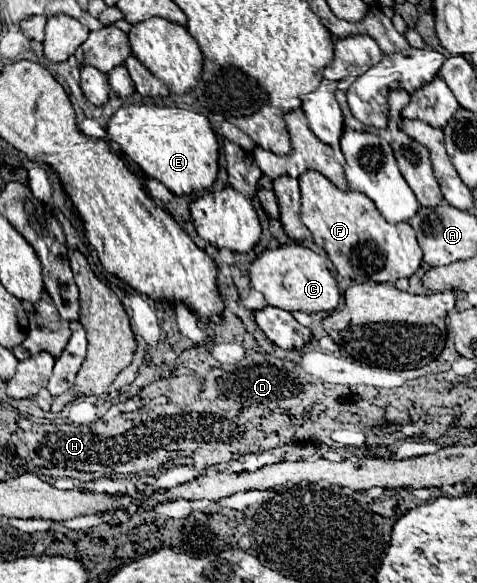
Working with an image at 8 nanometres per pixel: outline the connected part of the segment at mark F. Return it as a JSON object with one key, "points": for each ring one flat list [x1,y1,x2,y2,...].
{"points":[[315,170,299,176,299,188,301,220,311,230,315,244,329,254,341,276,355,280,355,274,361,272,373,282,395,282,415,274,421,264,421,248,407,222,389,224,371,198,355,190,343,192]]}

